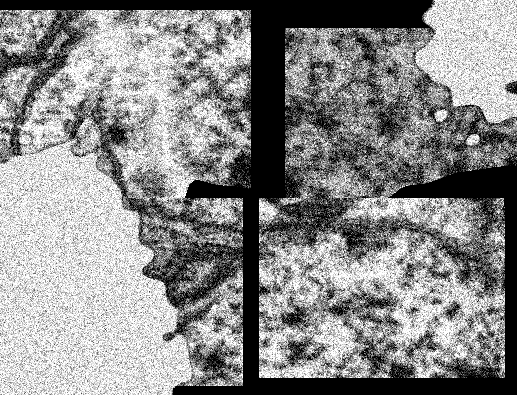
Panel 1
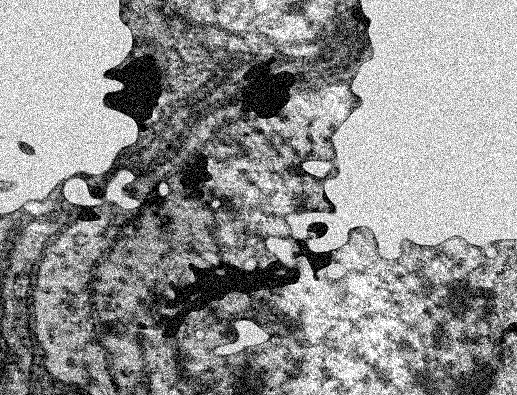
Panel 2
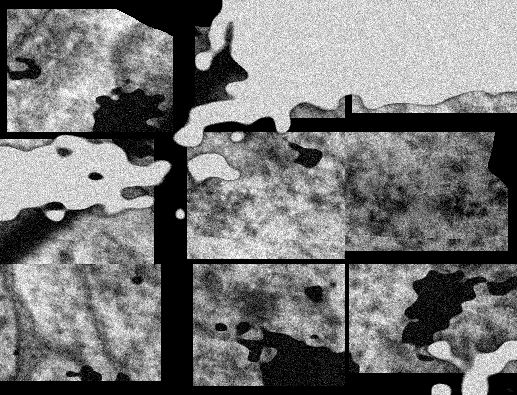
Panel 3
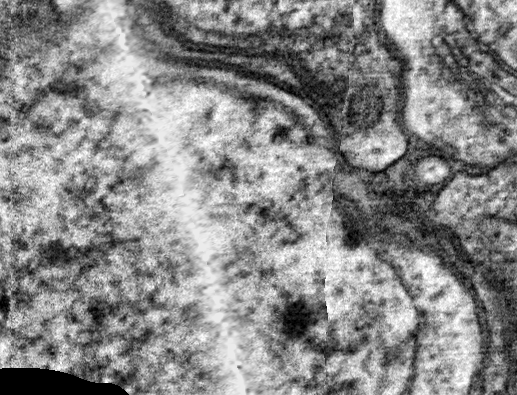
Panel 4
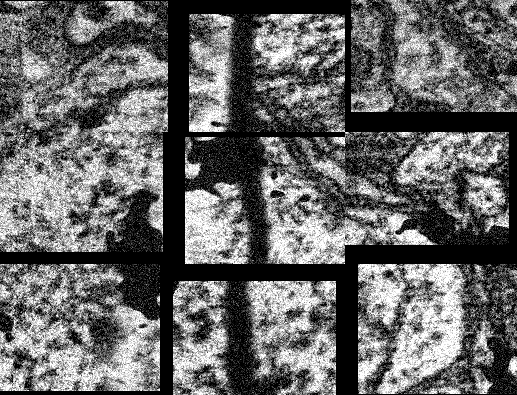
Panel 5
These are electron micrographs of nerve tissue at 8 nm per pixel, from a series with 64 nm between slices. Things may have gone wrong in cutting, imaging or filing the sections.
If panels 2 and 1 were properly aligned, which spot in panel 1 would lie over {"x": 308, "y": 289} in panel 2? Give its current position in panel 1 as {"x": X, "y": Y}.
{"x": 340, "y": 87}

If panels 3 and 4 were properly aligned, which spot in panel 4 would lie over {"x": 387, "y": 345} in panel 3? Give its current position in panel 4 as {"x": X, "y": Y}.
{"x": 142, "y": 342}

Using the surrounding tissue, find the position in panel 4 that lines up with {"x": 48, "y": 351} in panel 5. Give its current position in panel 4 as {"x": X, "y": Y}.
{"x": 44, "y": 331}

